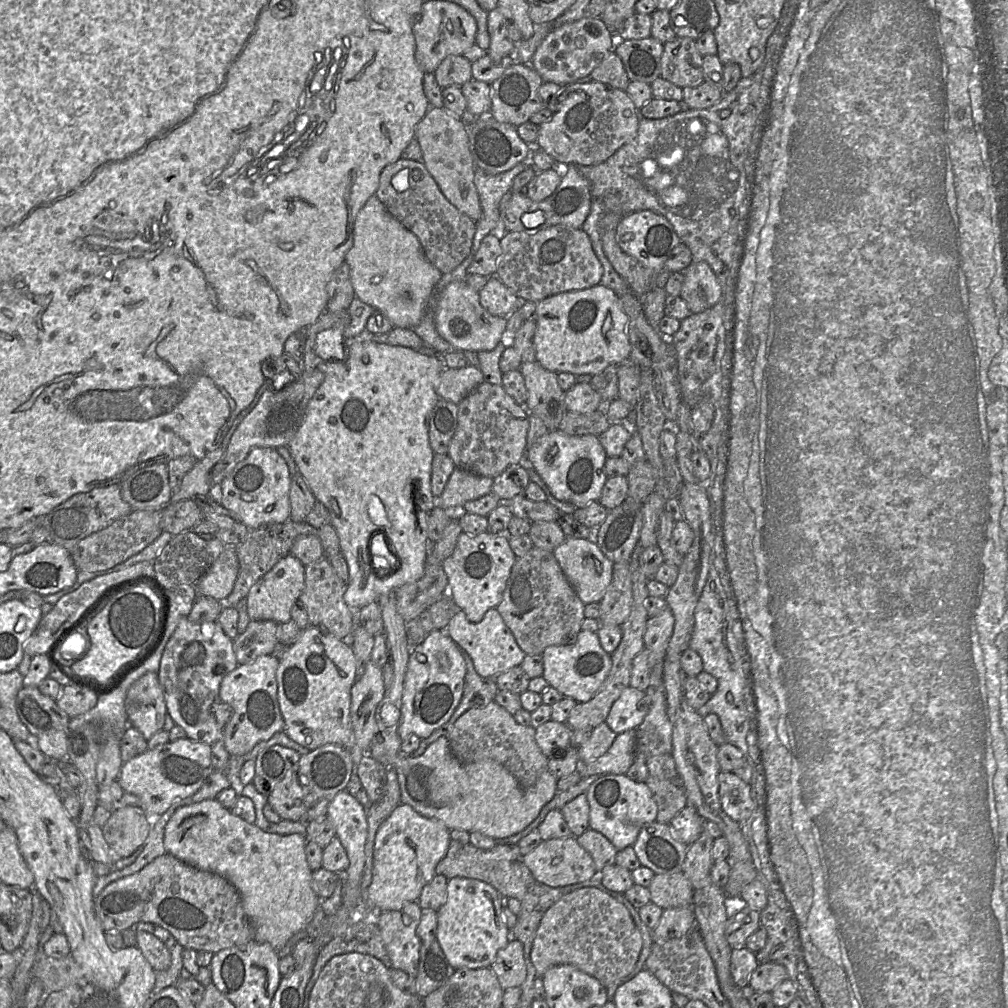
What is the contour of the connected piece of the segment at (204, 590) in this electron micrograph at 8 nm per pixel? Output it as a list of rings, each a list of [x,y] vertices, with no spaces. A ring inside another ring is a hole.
[[[225,545],[225,549],[196,583],[199,595],[225,601],[234,588],[239,571],[236,545]]]

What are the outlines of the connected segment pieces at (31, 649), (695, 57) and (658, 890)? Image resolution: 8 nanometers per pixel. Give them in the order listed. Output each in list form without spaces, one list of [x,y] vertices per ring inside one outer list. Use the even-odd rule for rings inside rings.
[[[139,562],[132,566],[129,566],[123,570],[109,573],[103,576],[98,576],[91,580],[82,583],[73,592],[61,597],[56,604],[54,604],[52,610],[43,615],[36,630],[31,637],[24,643],[24,653],[31,657],[35,655],[44,654],[51,643],[56,637],[88,606],[95,598],[97,598],[106,588],[110,585],[122,581],[127,578],[134,577],[136,575],[153,572],[153,562]]]
[[[676,37],[663,43],[661,76],[680,88],[696,87],[704,82],[703,57],[696,40]]]
[[[655,874],[650,886],[650,902],[662,909],[691,906],[694,889],[683,874]]]

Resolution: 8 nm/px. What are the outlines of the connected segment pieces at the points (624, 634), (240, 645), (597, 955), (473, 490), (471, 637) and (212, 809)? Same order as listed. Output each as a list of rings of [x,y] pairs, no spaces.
[[[641,546],[633,550],[629,567],[632,581],[632,606],[631,611],[621,625],[621,641],[611,654],[612,666],[604,683],[597,693],[587,702],[577,703],[566,724],[574,731],[593,731],[598,725],[605,722],[614,702],[619,698],[624,689],[630,686],[630,675],[634,658],[644,650],[644,632],[648,614],[644,607],[644,600],[648,597],[647,579],[640,569],[640,555],[643,551]]]
[[[251,620],[246,630],[233,640],[238,665],[249,664],[263,655],[271,655],[276,644],[278,623],[270,620]]]
[[[584,887],[564,895],[546,911],[533,941],[531,961],[537,977],[542,977],[555,965],[569,964],[595,977],[607,988],[631,973],[641,952],[641,946],[641,934],[627,908],[595,887]]]
[[[456,467],[449,477],[436,505],[446,511],[457,511],[471,500],[491,493],[493,478]]]
[[[496,608],[489,609],[478,623],[470,622],[464,611],[460,610],[450,619],[444,632],[461,650],[468,653],[477,673],[482,677],[496,677],[520,666],[526,655]]]
[[[207,799],[207,800],[203,800],[201,802],[195,803],[195,804],[191,804],[191,805],[187,805],[187,806],[183,806],[181,808],[178,808],[174,814],[171,816],[170,820],[167,822],[166,826],[165,826],[165,830],[164,830],[164,847],[166,849],[166,852],[173,855],[174,857],[180,859],[181,861],[195,867],[198,868],[200,870],[204,870],[204,871],[209,871],[209,872],[213,872],[216,874],[219,874],[221,876],[223,876],[224,878],[226,878],[239,892],[241,899],[242,899],[242,904],[243,904],[243,908],[244,908],[244,912],[248,918],[248,920],[250,921],[253,929],[254,929],[254,940],[256,942],[259,943],[264,943],[267,942],[269,943],[276,951],[281,950],[285,944],[287,943],[287,941],[297,932],[299,932],[302,929],[305,929],[306,926],[311,922],[311,920],[314,917],[315,911],[320,903],[320,900],[325,900],[325,899],[320,899],[319,896],[315,893],[315,891],[313,890],[312,887],[312,874],[313,871],[310,869],[307,859],[306,859],[306,853],[305,853],[305,847],[306,847],[306,842],[307,839],[304,835],[301,834],[289,834],[289,835],[279,835],[276,833],[267,833],[264,832],[263,830],[261,830],[258,826],[256,826],[254,823],[250,824],[246,821],[244,821],[243,819],[241,819],[238,816],[235,816],[234,814],[231,813],[230,809],[226,809],[224,808],[218,801],[217,799]]]

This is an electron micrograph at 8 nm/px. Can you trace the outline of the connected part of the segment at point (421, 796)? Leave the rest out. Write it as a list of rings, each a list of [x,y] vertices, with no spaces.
[[[441,736],[440,738],[438,738],[436,741],[434,741],[433,743],[431,743],[427,748],[426,750],[424,751],[424,753],[421,755],[421,756],[417,756],[417,757],[414,757],[414,756],[409,756],[409,755],[405,755],[405,754],[402,754],[402,753],[399,753],[393,760],[393,763],[392,763],[392,768],[387,768],[387,769],[393,769],[395,772],[396,772],[396,775],[397,775],[397,780],[398,780],[398,783],[399,783],[399,788],[400,788],[400,803],[401,804],[406,804],[406,805],[409,805],[411,806],[416,812],[418,812],[419,814],[425,816],[425,817],[428,817],[428,818],[433,818],[433,819],[436,819],[436,820],[439,820],[441,822],[443,822],[447,827],[448,829],[450,830],[453,830],[453,829],[463,829],[463,830],[466,830],[468,831],[469,833],[471,832],[480,832],[486,836],[489,836],[491,838],[494,838],[494,839],[502,839],[502,838],[507,838],[507,837],[510,837],[510,836],[513,836],[519,832],[521,832],[522,830],[524,830],[525,828],[527,828],[540,814],[542,808],[547,804],[549,803],[555,796],[556,794],[559,792],[558,789],[557,789],[557,782],[558,782],[558,779],[550,772],[549,769],[545,770],[538,778],[538,780],[536,781],[536,783],[530,787],[530,788],[522,788],[518,781],[516,780],[516,778],[503,766],[501,765],[500,763],[496,762],[496,761],[493,761],[493,760],[481,760],[481,761],[477,761],[477,762],[473,762],[473,763],[470,763],[470,764],[464,764],[464,763],[461,763],[451,752],[451,749],[450,749],[450,744],[449,744],[449,739],[447,736]]]

